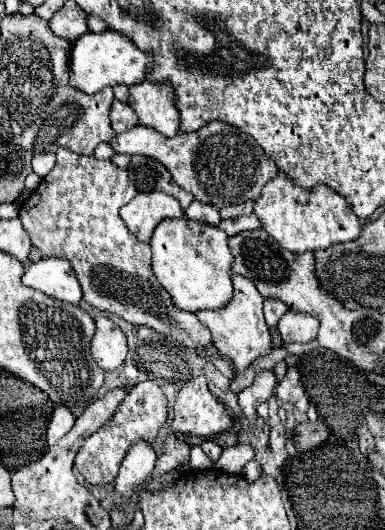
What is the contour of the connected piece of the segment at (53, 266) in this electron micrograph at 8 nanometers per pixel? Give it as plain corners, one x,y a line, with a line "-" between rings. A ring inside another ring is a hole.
41,258
25,268
23,282
61,302
79,304
83,300
81,284
67,260

